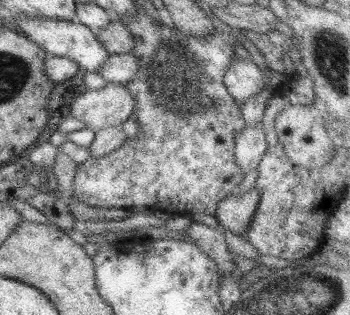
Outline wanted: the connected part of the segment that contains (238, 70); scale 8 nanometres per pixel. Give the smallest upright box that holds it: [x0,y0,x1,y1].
[224,56,265,104]

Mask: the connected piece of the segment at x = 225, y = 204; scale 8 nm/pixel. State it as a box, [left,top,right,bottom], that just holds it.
[215,187,260,236]

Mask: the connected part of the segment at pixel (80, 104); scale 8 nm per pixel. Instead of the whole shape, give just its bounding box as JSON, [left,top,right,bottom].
[71,83,136,132]

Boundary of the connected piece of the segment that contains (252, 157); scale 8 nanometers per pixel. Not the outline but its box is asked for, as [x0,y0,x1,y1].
[234,124,267,174]

